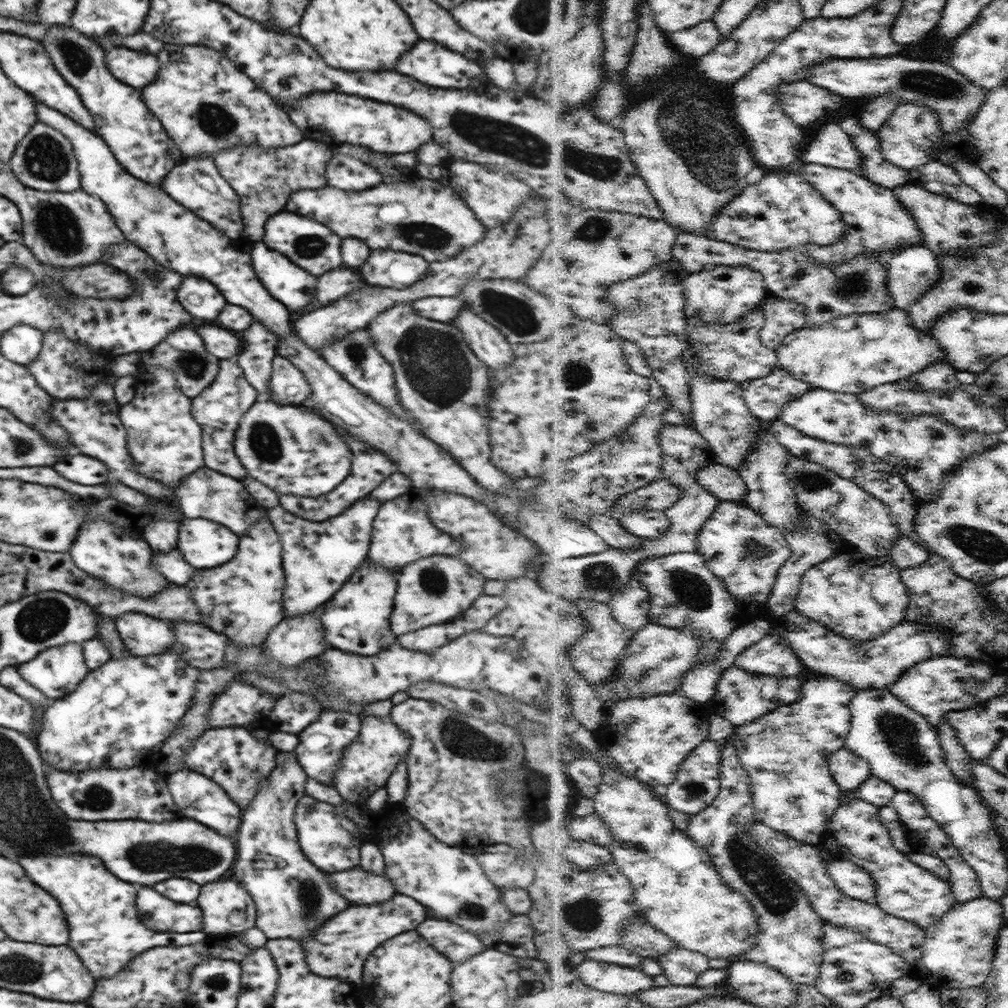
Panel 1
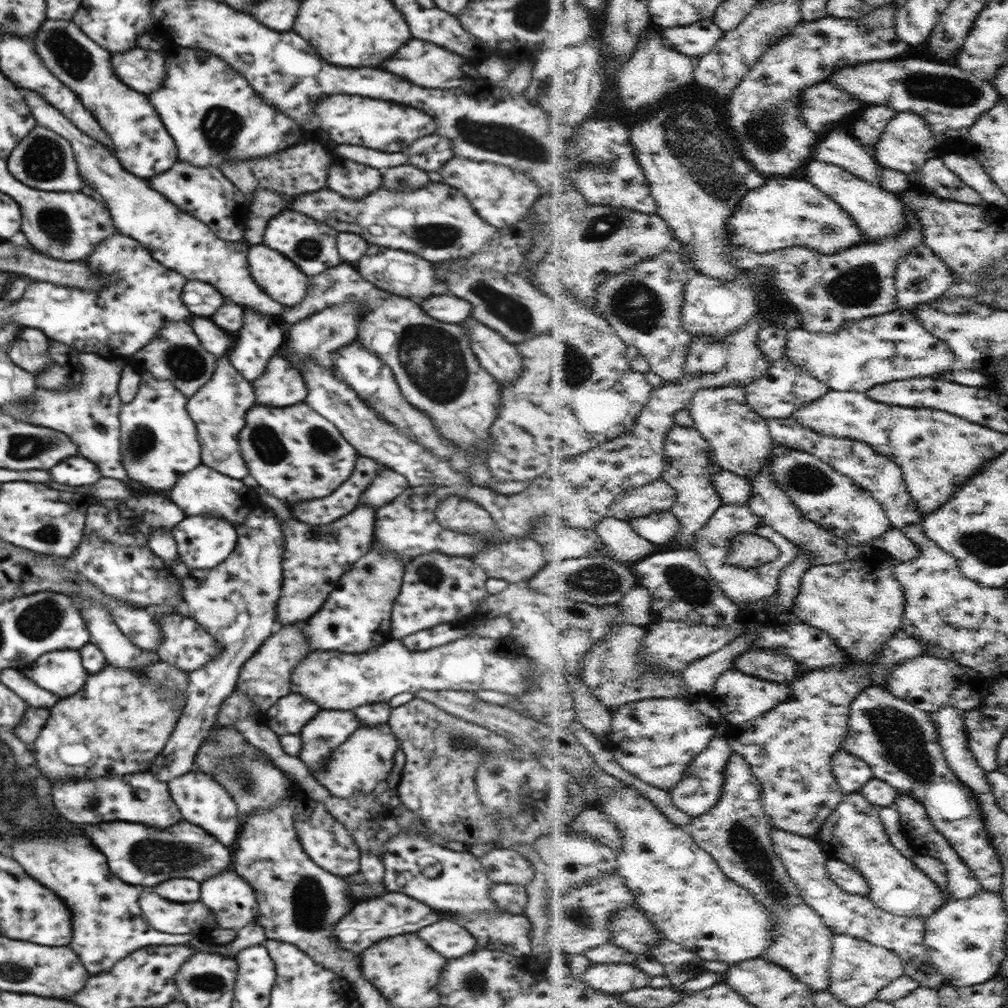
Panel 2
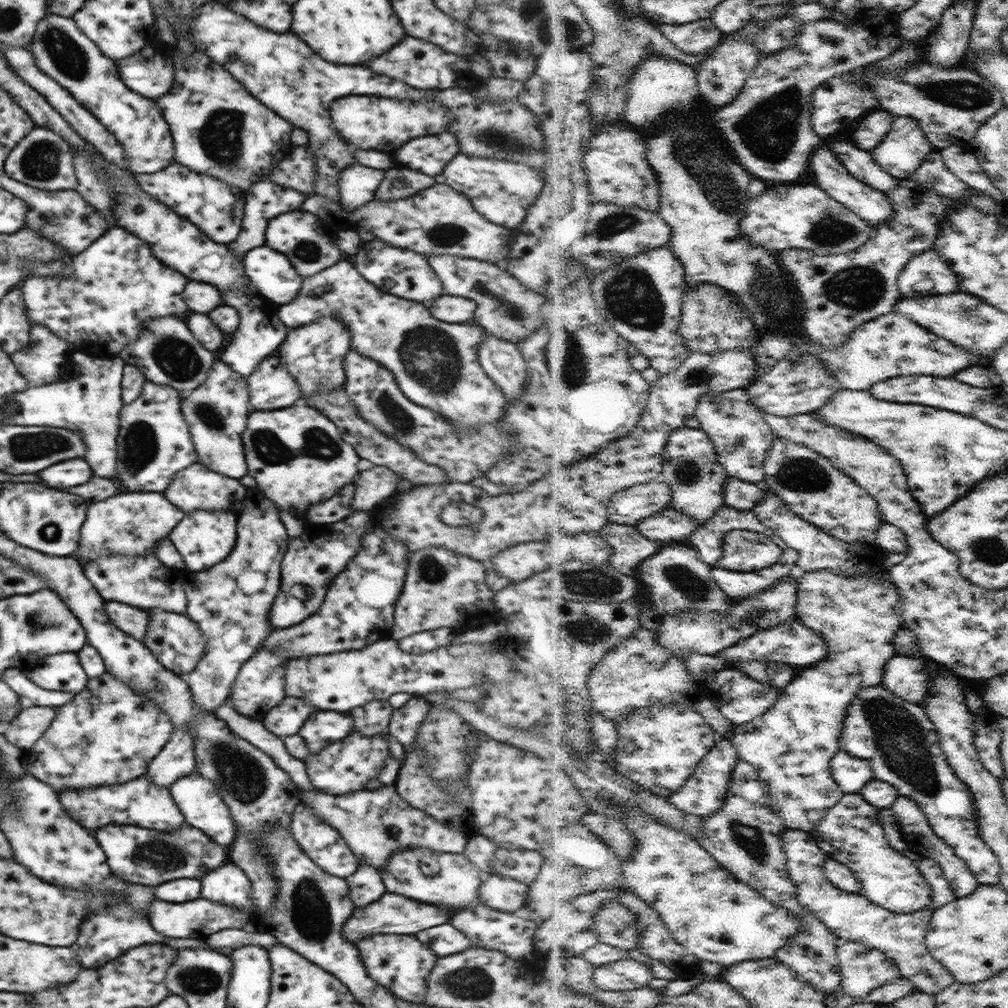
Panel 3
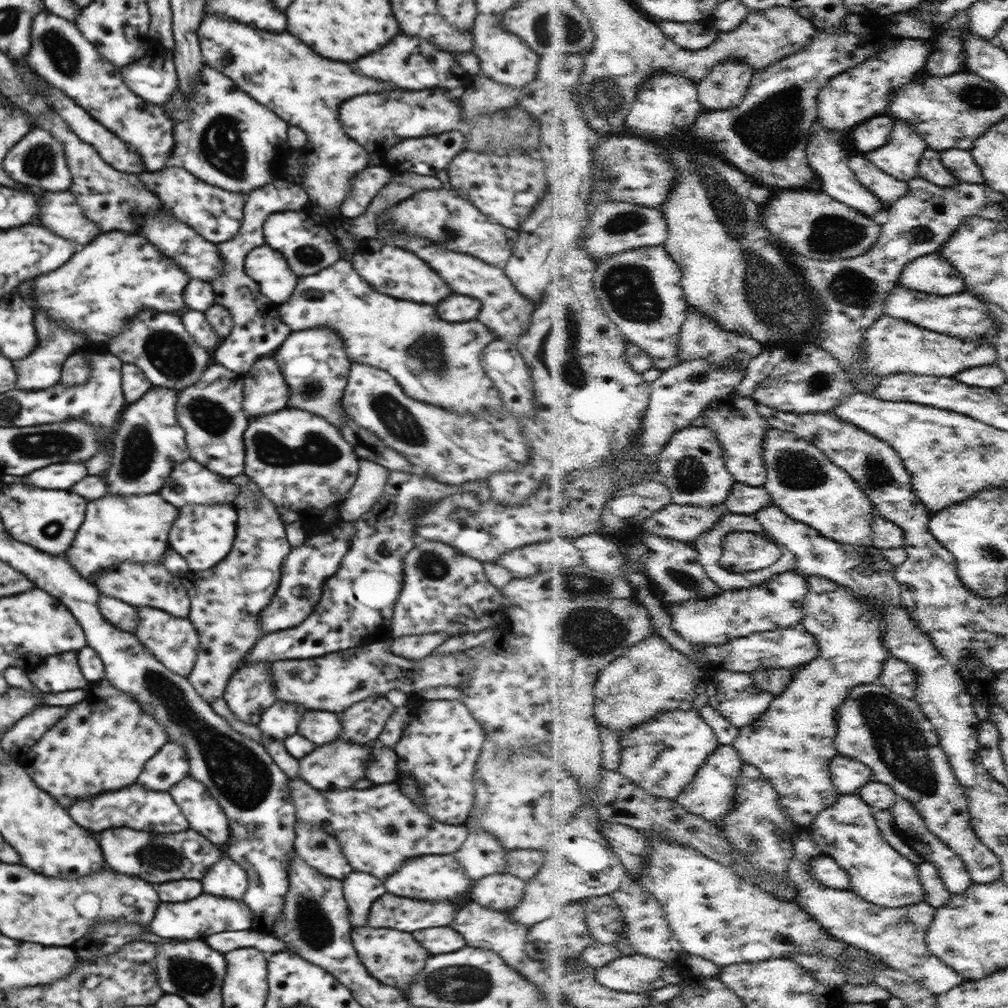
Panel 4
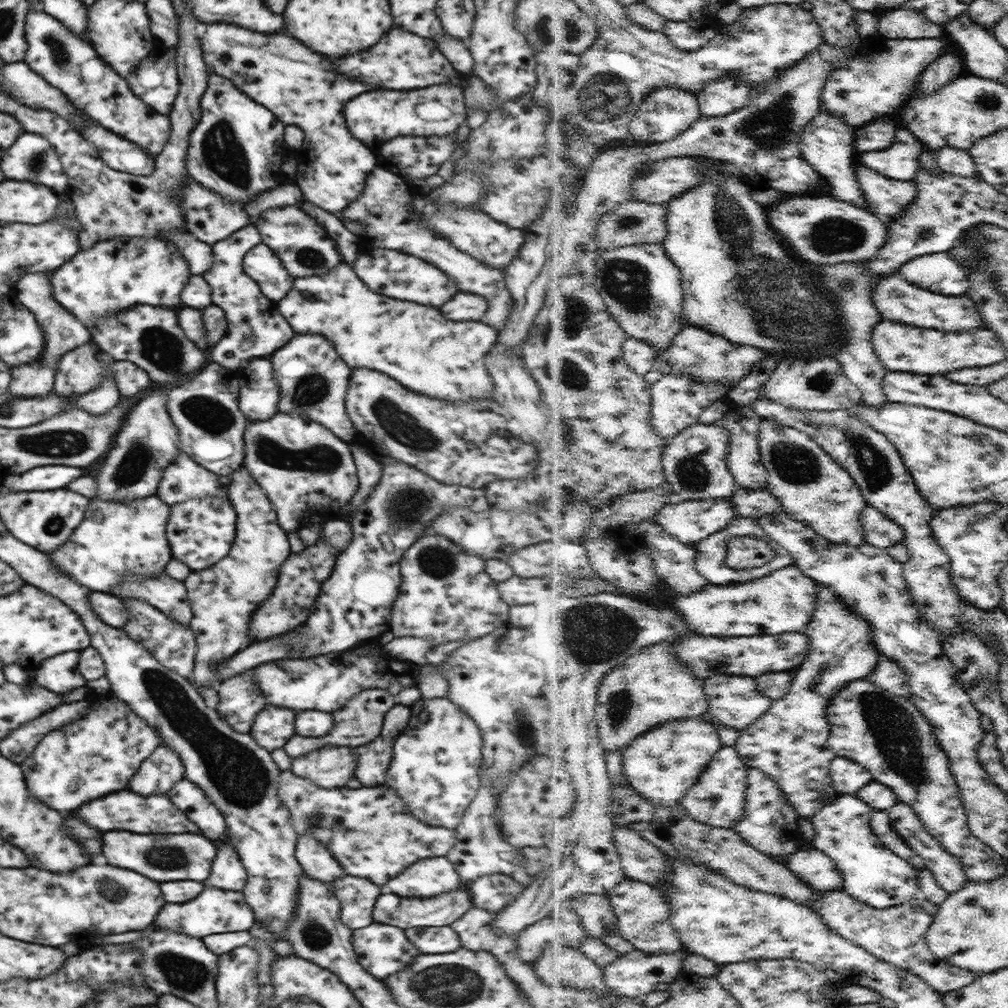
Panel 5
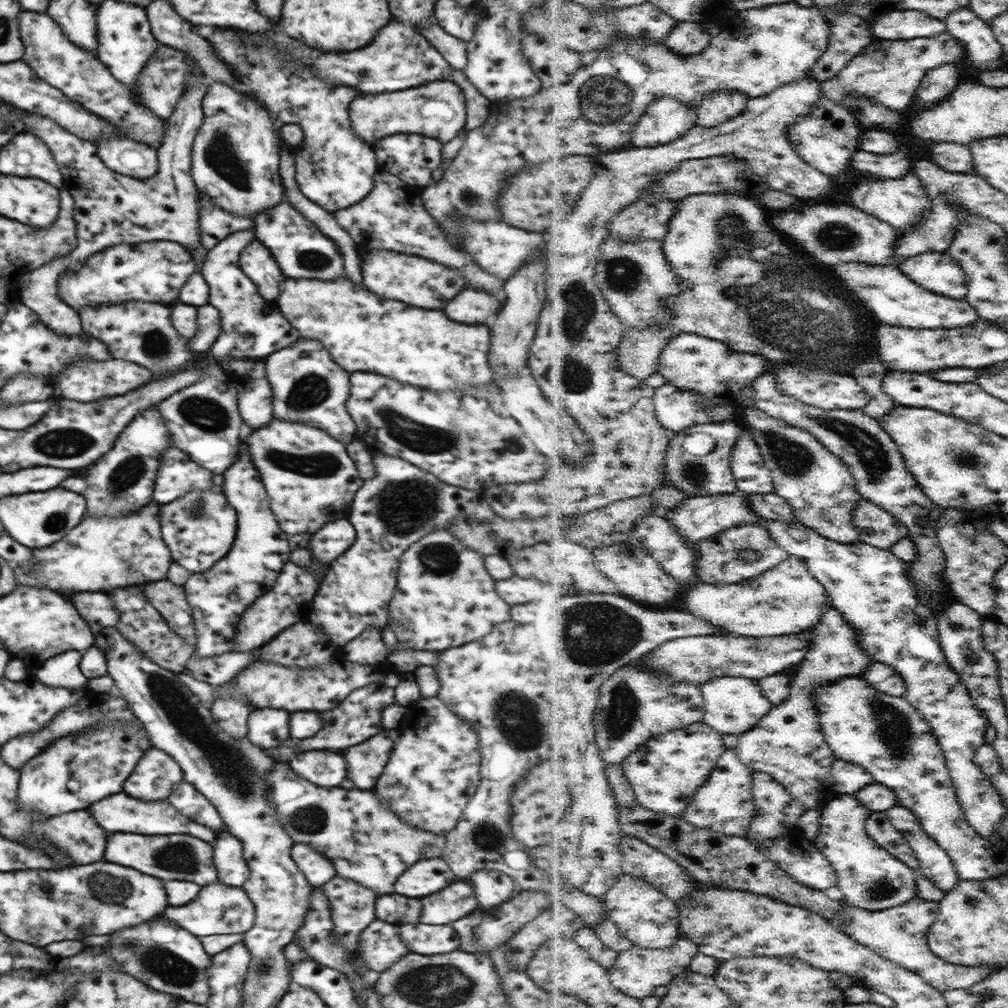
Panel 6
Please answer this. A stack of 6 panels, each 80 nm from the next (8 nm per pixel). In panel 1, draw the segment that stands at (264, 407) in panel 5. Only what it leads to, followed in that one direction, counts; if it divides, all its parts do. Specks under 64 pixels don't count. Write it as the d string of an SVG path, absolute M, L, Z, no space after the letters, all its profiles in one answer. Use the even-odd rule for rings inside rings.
M283 356L272 361L272 376L269 380L269 400L280 405L300 406L307 402L311 388L304 373Z

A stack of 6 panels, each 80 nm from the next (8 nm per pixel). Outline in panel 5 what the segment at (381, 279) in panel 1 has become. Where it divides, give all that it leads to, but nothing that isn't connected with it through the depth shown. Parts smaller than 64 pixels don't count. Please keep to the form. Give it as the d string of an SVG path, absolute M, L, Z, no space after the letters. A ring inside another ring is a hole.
M374 247L374 250L370 250L368 254L362 254L352 268L358 274L358 279L362 280L372 292L378 292L396 300L408 300L408 302L440 308L442 304L446 304L448 298L452 298L458 292L458 284L452 278L446 278L442 270L424 262L424 259L420 260L400 250Z

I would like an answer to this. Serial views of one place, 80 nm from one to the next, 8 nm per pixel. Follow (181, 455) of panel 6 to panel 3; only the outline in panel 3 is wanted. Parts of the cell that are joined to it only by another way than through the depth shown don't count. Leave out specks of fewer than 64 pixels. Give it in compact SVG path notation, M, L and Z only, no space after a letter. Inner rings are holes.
M196 462L174 474L168 488L163 490L162 493L166 500L169 500L185 513L193 510L232 510L234 514L239 514L244 508L242 501L246 498L248 492L249 489L242 485L239 479L218 474L209 468L204 468L203 464Z

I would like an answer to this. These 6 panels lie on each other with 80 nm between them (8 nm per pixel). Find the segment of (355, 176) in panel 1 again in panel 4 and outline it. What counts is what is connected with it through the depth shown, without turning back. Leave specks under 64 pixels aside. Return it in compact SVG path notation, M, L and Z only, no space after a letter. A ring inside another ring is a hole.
M370 166L364 172L360 172L358 178L354 178L354 182L352 182L352 190L350 190L348 198L340 207L342 218L355 219L360 214L364 214L368 204L378 196L378 192L390 180L392 180L392 174L380 166Z

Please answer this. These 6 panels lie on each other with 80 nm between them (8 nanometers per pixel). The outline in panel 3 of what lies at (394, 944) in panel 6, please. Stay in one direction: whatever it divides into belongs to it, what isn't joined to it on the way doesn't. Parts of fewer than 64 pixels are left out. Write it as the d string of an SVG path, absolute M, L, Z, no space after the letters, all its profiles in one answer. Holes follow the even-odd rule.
M373 934L365 936L357 942L360 958L366 967L366 972L379 984L385 986L398 998L409 1003L423 1004L425 999L426 977L434 968L437 954L434 954L425 944L408 934Z

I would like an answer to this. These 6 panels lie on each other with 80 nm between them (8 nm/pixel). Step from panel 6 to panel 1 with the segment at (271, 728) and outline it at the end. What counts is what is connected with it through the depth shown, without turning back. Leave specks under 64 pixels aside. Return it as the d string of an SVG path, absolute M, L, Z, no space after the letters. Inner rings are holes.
M288 692L276 702L269 716L275 721L274 730L297 735L306 728L306 724L314 722L323 710L321 702L312 696Z

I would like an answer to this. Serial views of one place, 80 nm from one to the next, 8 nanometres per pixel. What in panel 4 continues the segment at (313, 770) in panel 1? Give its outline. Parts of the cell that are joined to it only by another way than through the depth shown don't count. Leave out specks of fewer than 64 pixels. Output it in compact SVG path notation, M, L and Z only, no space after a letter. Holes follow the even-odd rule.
M310 710L298 722L297 733L316 744L328 744L339 738L342 727L337 713Z

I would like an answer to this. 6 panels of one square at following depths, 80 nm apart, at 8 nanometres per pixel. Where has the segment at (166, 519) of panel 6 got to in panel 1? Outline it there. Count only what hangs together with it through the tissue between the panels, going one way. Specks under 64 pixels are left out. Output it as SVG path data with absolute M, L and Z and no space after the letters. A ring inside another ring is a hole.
M205 518L179 521L178 548L194 568L216 568L234 558L239 536L226 526Z

